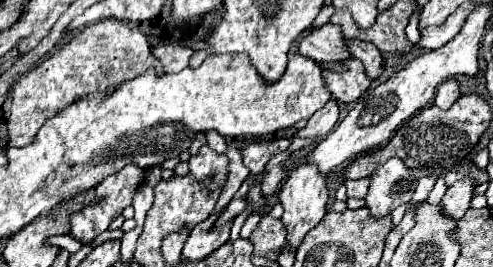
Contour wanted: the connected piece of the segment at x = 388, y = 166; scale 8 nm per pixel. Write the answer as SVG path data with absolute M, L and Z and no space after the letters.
M390 158L370 176L370 186L366 194L366 208L374 218L388 216L400 204L412 200L416 190L418 170L406 168L400 158Z

